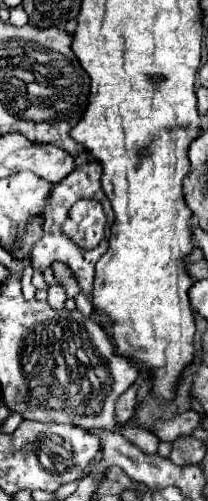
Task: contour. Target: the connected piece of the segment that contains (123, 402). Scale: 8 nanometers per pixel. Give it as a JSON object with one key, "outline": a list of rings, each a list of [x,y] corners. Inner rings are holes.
{"outline":[[[133,384],[127,392],[123,392],[115,404],[115,420],[119,424],[127,424],[131,416],[135,414],[135,394],[137,394],[137,384]]]}

